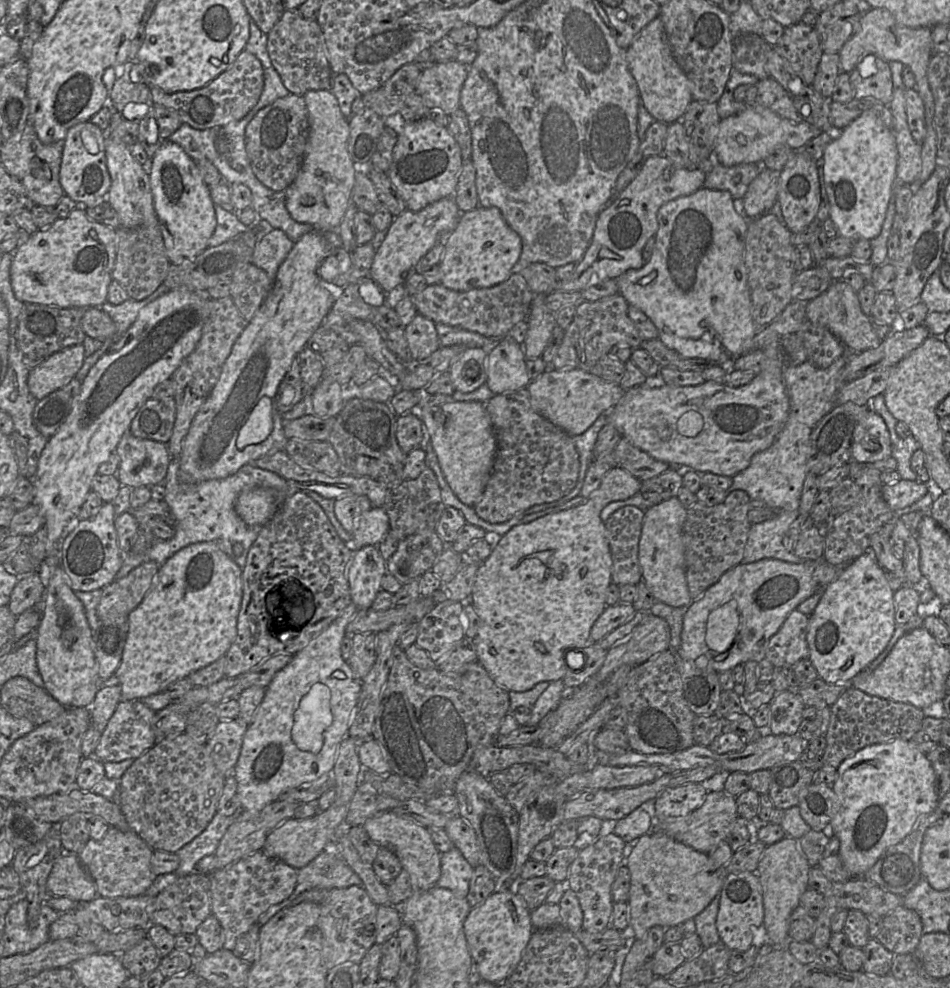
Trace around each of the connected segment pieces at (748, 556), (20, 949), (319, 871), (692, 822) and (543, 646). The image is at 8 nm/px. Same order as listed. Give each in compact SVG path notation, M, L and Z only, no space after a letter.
M847 349L844 355L839 357L832 363L832 365L825 369L818 368L809 361L798 366L787 364L784 367L783 382L785 384L790 403L788 419L780 433L775 438L773 444L769 448L753 455L749 466L745 470L734 475L732 477L731 486L725 490L727 495L735 490L745 491L750 499L764 501L776 514L773 519L757 524L751 524L742 563L752 563L765 558L778 559L793 564L801 564L805 561L797 557L794 552L789 552L785 549L783 545L783 538L792 524L798 524L800 522L799 505L804 481L807 475L807 462L810 457L811 434L817 423L836 406L838 406L836 404L836 393L839 387L844 384L841 381L841 370L847 362L847 355L850 353L857 352L852 352Z
M21 900L11 906L5 916L2 957L28 954L50 941L49 929L62 913L42 904L37 926L31 928L28 923L29 902Z
M333 842L328 843L325 850L306 866L297 868L295 871L297 881L293 892L282 902L271 905L259 916L257 923L260 927L265 925L279 911L289 907L291 902L305 890L313 888L331 890L363 885L361 878L338 854Z
M708 791L701 807L686 816L677 819L656 821L653 829L666 833L671 838L681 842L696 851L710 853L721 841L727 840L733 823L738 818L736 798L725 792Z
M620 467L610 469L602 478L600 486L593 491L586 502L567 510L549 513L528 523L512 527L492 547L489 557L478 567L469 601L480 618L480 627L473 638L476 647L477 661L485 668L493 681L506 691L524 692L543 681L563 679L566 670L566 653L571 649L582 649L589 642L590 630L606 607L606 591L612 583L612 556L606 536L605 523L600 518L602 509L611 502L626 500L642 492L642 481Z

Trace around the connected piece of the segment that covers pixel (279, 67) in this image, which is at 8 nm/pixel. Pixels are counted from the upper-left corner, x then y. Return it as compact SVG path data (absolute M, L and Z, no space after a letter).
M285 9L267 35L267 51L271 63L290 94L304 95L309 91L331 89L333 73L317 21L304 19L298 10Z

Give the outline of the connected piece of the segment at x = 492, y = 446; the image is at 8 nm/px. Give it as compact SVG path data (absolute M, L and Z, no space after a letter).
M424 389L414 390L417 416L424 423L445 480L456 497L466 506L474 507L490 478L497 443L486 404L476 401L455 401L431 404Z

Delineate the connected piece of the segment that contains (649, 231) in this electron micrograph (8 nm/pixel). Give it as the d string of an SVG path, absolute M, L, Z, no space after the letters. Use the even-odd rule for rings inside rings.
M662 153L648 156L640 166L636 176L619 193L600 207L591 241L576 264L571 277L557 281L556 291L581 292L590 285L604 279L615 279L629 269L639 269L644 265L642 250L649 238L658 229L657 212L670 200L688 195L703 187L706 173L701 169L686 169L675 166ZM601 248L607 248L618 258L599 258Z

